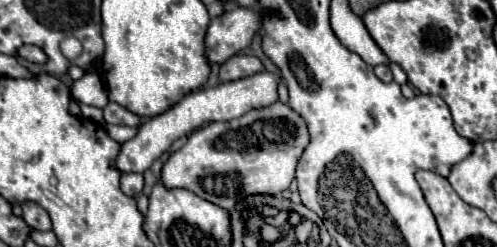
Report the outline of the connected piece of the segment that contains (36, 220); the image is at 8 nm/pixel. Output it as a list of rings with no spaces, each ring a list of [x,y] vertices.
[[[33,202],[23,204],[23,220],[33,230],[51,230],[51,218],[49,218],[49,214],[41,206],[37,206]]]

